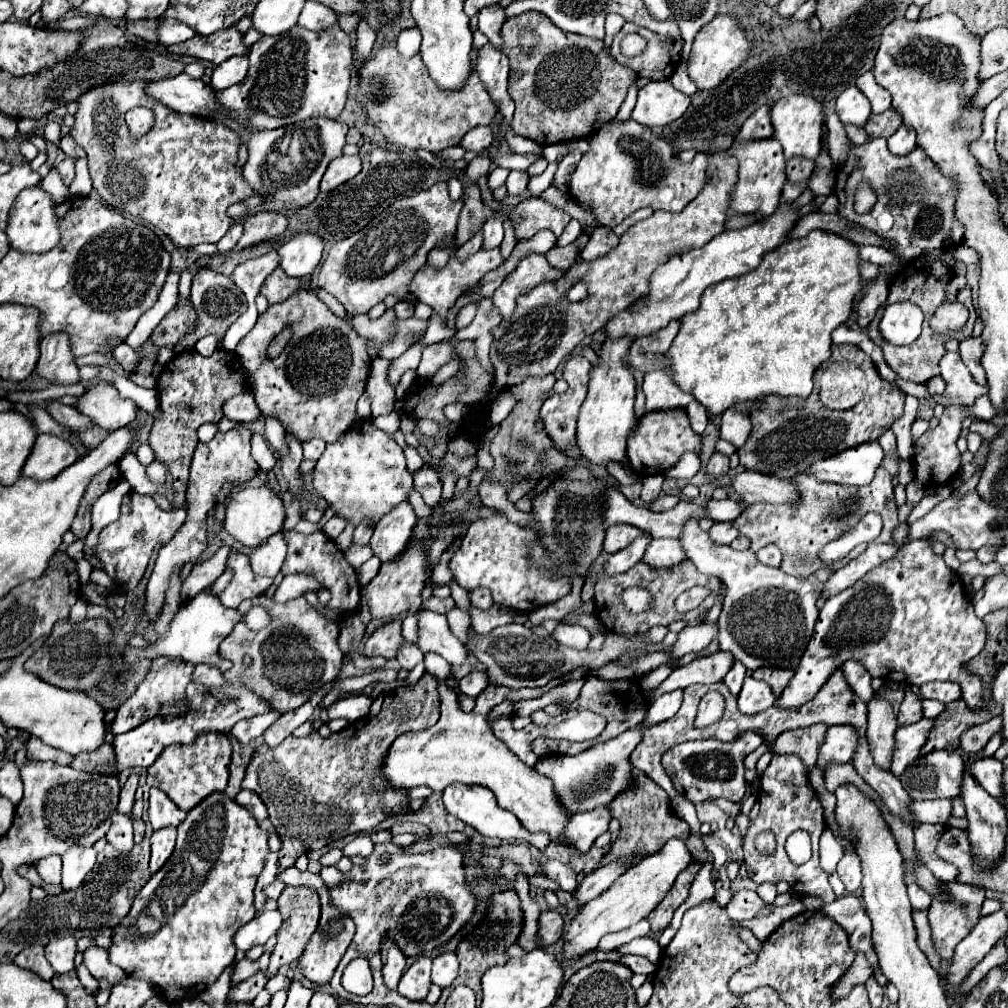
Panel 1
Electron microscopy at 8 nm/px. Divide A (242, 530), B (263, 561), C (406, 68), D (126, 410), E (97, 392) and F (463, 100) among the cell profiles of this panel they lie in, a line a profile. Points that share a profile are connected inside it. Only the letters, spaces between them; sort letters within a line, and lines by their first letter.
A
B
C F
D E

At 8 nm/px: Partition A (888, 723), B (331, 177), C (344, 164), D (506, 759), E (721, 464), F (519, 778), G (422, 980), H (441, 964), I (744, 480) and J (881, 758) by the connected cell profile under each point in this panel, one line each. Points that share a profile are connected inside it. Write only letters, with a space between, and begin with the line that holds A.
A J
B C
D F
E
G
H
I

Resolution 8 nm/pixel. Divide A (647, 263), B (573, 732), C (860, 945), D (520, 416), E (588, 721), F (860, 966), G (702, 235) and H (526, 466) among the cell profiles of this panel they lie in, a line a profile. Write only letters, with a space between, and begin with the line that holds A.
A G
B E
C
D H
F

